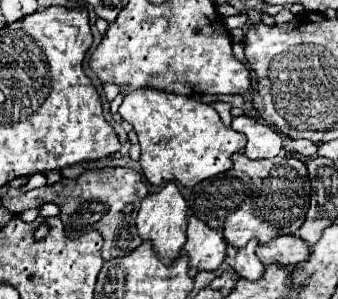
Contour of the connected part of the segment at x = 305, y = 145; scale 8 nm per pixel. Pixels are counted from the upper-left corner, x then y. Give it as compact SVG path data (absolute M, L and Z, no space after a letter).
M284 139L284 147L288 149L288 153L298 153L302 157L314 157L318 149L312 141L306 139Z

